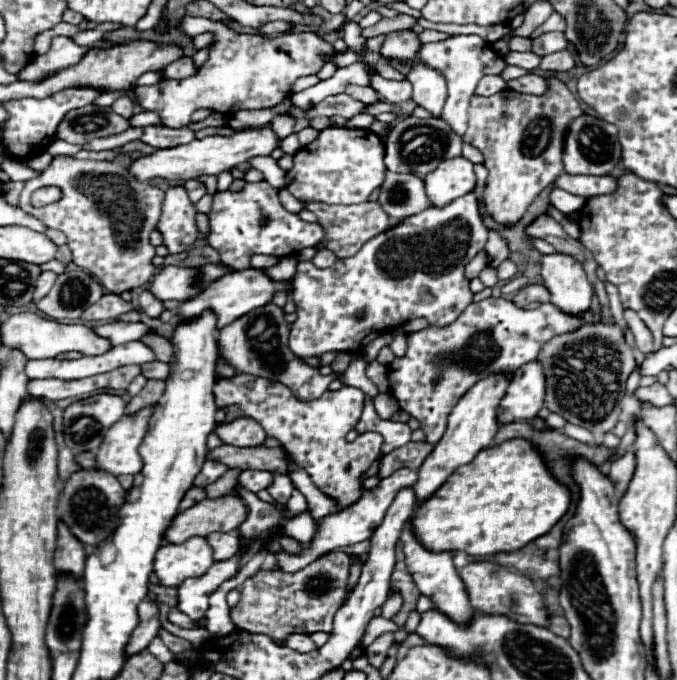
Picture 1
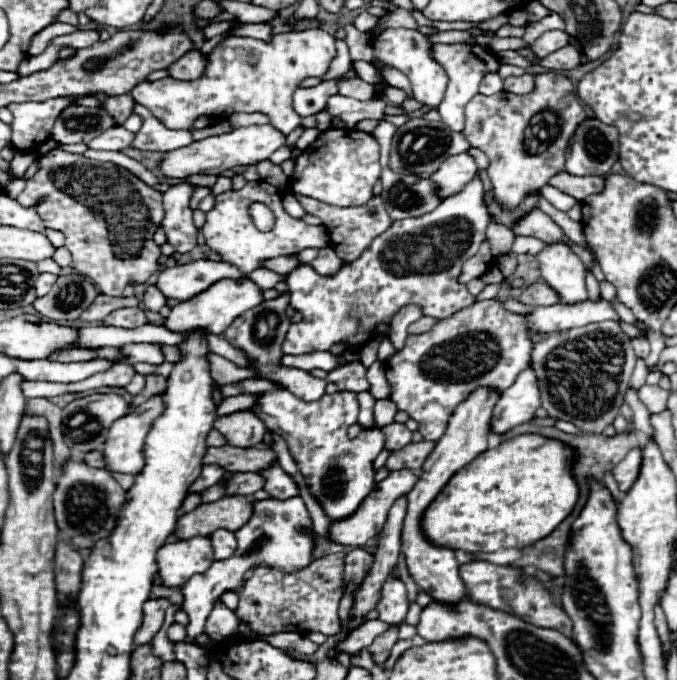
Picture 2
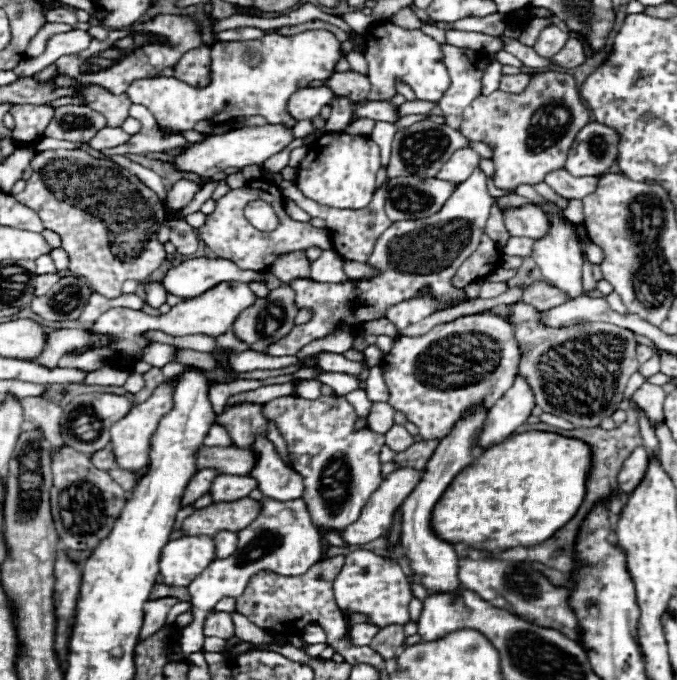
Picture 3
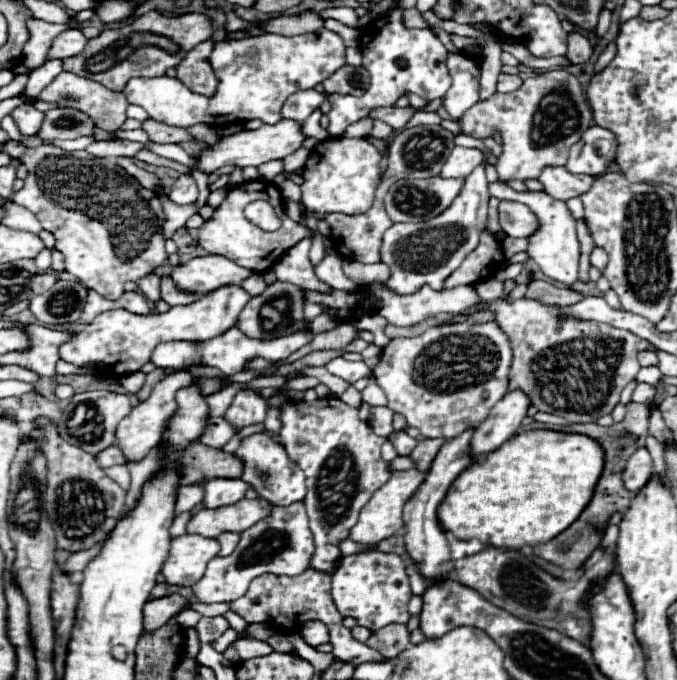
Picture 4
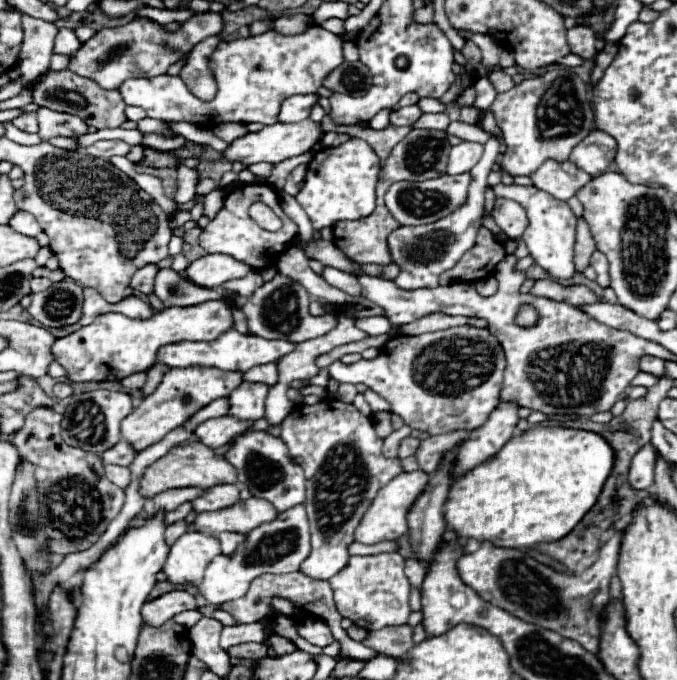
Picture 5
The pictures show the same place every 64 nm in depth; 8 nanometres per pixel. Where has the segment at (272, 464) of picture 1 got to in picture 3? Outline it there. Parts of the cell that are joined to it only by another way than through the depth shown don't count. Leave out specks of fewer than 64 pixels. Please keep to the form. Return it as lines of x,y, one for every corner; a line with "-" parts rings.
202,446
196,452
196,468
214,468
218,474
246,476
254,466
254,454
242,448

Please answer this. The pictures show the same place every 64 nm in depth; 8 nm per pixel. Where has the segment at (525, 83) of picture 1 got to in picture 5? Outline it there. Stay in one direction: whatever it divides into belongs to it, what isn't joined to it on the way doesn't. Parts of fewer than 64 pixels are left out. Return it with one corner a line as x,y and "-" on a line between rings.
494,72
490,74
490,82
494,86
494,90
500,94
500,92
508,92
510,88
514,88
514,82
512,82
512,76
508,76
506,72

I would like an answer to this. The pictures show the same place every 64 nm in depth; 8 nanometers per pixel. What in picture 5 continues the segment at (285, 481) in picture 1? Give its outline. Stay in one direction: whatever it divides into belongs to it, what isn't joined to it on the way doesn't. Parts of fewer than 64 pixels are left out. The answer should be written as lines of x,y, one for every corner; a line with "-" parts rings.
266,430
244,432
232,438
232,448
224,454
224,458
238,468
238,484
246,486
252,496
264,498
276,506
278,512
292,508
296,504
304,504
306,500
306,478
302,468
292,460
286,444
278,438
268,434

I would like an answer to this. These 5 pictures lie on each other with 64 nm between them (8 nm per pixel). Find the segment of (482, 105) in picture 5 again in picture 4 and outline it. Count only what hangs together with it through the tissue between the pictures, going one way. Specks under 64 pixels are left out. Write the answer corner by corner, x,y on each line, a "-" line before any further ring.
426,11
424,18
430,22
430,26
442,26
446,32
450,34
458,34
458,36
470,36
474,40
480,42
482,46
482,74
480,74
480,100
488,100
494,92
496,92
496,80
498,80
498,74
500,74
500,68
502,68
502,62
500,62
500,54
502,54
502,48
500,44
496,42
494,36
488,36
488,34
482,34
474,28
468,28
468,26
460,26
460,24
454,24
452,20
446,20
446,22
438,22
434,20
434,14
432,11

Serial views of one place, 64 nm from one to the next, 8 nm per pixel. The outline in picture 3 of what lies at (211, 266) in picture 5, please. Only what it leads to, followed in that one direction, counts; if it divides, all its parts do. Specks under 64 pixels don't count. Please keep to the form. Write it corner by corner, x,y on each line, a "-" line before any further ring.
194,258
174,266
164,276
166,292
182,298
196,298
220,282
252,282
260,272
242,270
226,258

